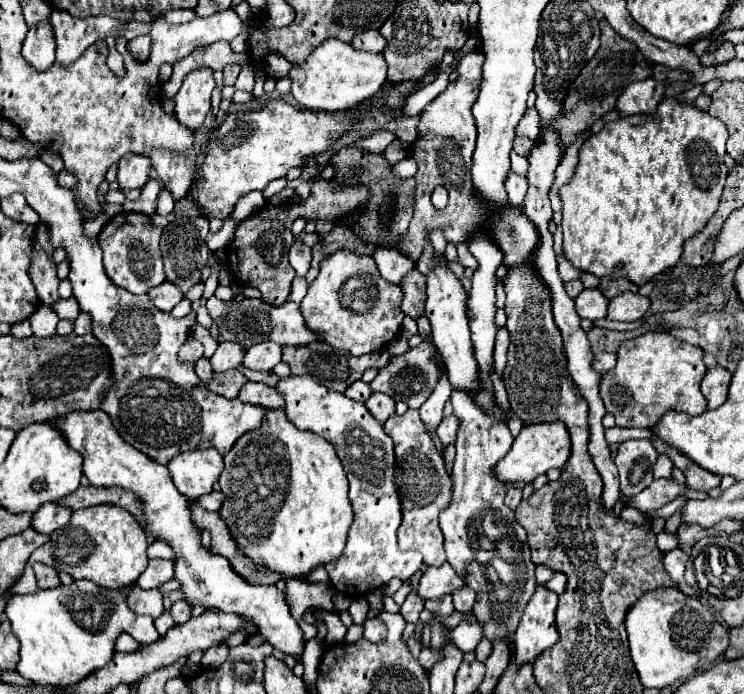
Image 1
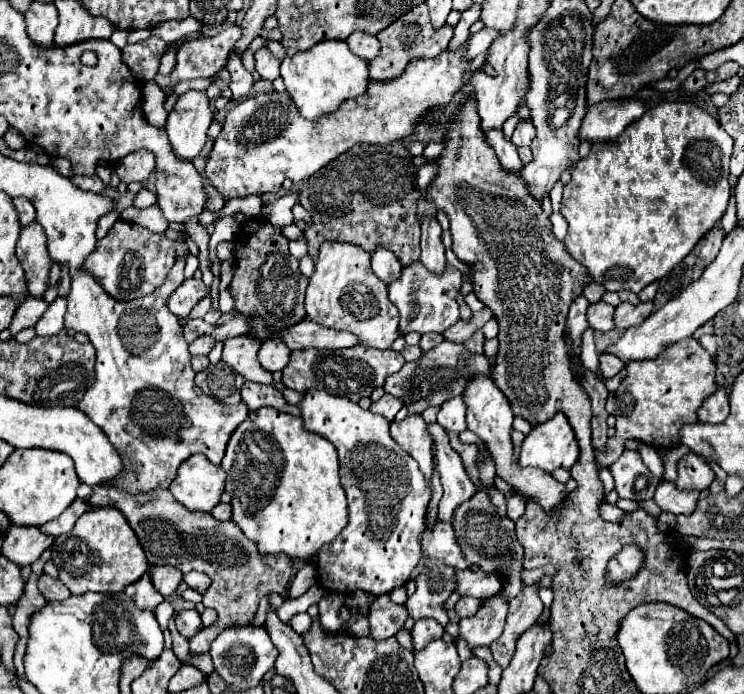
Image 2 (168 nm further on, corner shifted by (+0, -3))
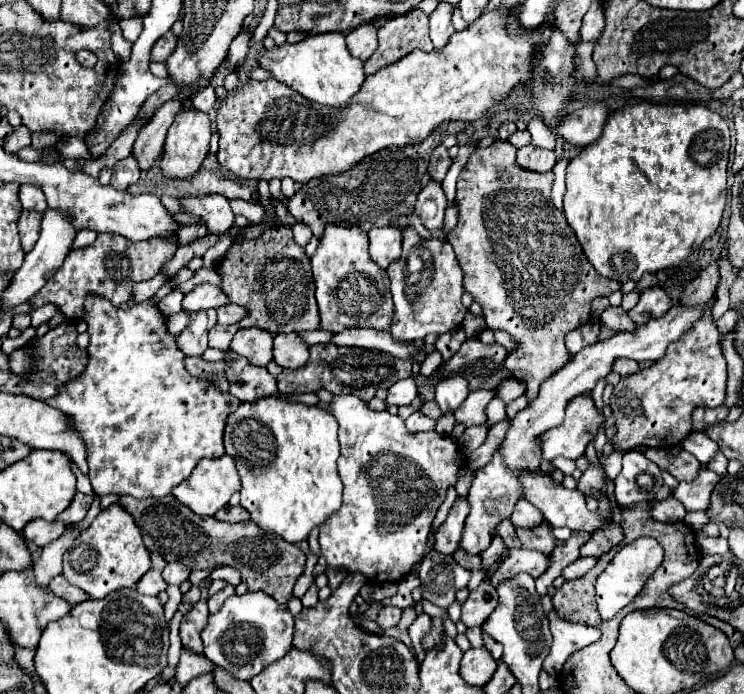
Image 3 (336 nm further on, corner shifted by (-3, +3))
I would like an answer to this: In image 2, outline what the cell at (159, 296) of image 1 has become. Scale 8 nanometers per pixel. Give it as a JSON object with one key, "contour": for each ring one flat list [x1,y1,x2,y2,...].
{"contour":[[186,279,170,297,168,297,168,309,176,315,176,317,188,317,188,313,192,311,192,307,206,295,206,287,202,283,202,279]]}

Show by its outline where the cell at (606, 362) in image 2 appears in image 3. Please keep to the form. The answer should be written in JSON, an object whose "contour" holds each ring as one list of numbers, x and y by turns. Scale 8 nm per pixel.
{"contour":[[619,359,619,363,615,363,613,371,617,371,621,377,627,377,627,375,633,375,639,371,639,363,635,363,631,359]]}

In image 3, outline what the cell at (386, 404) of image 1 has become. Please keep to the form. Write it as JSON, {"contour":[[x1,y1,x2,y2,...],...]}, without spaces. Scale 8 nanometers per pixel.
{"contour":[[409,377,409,379,401,379,399,383,395,383,391,389,389,389,389,395,387,395,387,405,409,405,413,399,417,397,417,385,415,381]]}

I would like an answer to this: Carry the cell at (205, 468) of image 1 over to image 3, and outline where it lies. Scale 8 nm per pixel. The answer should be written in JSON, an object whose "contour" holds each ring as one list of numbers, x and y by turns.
{"contour":[[223,455,215,461,211,459,201,459,199,465,195,467,195,471,183,481,183,485,177,485,171,495,183,503,185,507,189,507,193,513,197,515,215,515,221,507,225,507,231,499,231,495,235,491,241,489,241,481,239,481,239,473,235,469,235,459,231,455]]}

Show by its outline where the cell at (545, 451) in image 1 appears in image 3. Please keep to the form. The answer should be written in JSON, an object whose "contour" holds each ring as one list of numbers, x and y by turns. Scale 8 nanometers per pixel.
{"contour":[[591,395,575,397,567,405,567,417,563,425,541,435,543,459,551,461,559,455,567,459,579,459,581,455,585,455,587,445,595,439,603,423,605,417,597,411]]}

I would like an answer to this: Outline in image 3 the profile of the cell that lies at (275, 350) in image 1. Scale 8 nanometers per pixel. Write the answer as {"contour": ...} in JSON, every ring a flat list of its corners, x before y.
{"contour":[[279,333,275,337,275,363,287,369,299,369,309,359,309,345,299,333]]}

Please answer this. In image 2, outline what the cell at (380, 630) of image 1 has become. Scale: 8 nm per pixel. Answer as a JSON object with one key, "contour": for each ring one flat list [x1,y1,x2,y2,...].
{"contour":[[380,595,370,607,370,637,374,641,384,641,396,635,404,627,406,619,408,613,404,605,396,605,388,595]]}

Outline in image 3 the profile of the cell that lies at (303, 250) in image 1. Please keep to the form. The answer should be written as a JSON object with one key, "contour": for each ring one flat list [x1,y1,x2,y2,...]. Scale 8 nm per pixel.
{"contour":[[295,223,295,225,293,225,293,237,295,237,295,243,297,243,297,245,305,247,305,245,309,243,309,239,313,237,313,233,311,233,311,229,307,229,303,223]]}

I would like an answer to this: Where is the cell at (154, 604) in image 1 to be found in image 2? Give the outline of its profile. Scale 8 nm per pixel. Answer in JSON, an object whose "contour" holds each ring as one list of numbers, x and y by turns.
{"contour":[[148,573,142,575,136,583,128,585,128,587,124,589,124,593,136,603,138,609,154,611,154,609,164,601,164,597,162,597,156,589,152,589,152,583,150,583,150,579,148,579]]}

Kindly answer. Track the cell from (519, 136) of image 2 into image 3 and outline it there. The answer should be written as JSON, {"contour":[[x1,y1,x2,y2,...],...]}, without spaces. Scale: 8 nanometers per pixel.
{"contour":[[515,131,515,133,509,137,509,143,511,143,513,147,521,149,521,147,525,147,525,145,531,143,531,135,529,135,529,131]]}

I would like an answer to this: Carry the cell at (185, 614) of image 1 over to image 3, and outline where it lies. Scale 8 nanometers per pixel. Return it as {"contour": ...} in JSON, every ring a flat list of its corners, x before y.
{"contour":[[197,601,195,607,183,617,181,621,181,643,185,649,191,649,193,653,203,653,203,643,199,639,203,627,207,625,207,603]]}

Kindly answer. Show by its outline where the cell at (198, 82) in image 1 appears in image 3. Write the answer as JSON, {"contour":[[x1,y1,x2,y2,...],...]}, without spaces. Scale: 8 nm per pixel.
{"contour":[[183,109,175,123,171,125,167,139,165,139,165,149,159,161,159,169,163,177,167,179,191,179,199,169,203,159,209,153,209,139,211,139,211,121,207,113,201,113,197,109]]}

